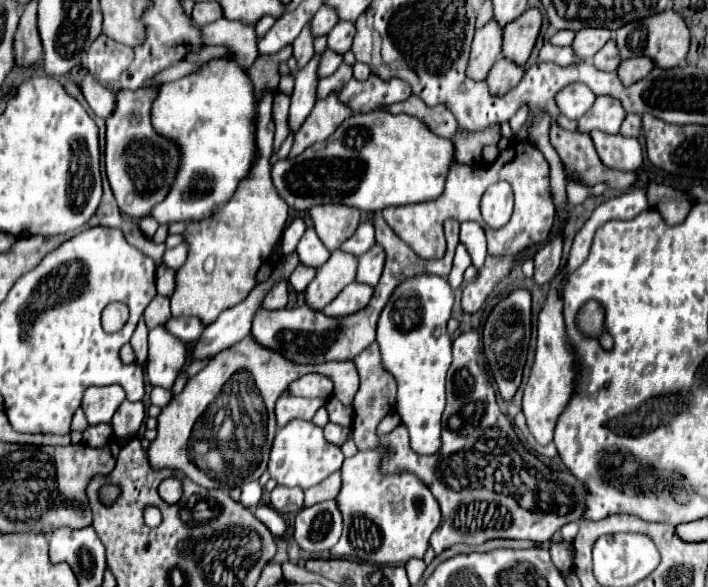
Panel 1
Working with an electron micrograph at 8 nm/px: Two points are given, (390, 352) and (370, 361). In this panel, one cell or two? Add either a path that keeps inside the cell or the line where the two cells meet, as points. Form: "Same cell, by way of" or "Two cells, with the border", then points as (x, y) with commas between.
Two cells, with the border (376, 342), (379, 345), (381, 351), (381, 362), (383, 363), (384, 369), (388, 370), (397, 381), (397, 398), (394, 410)

